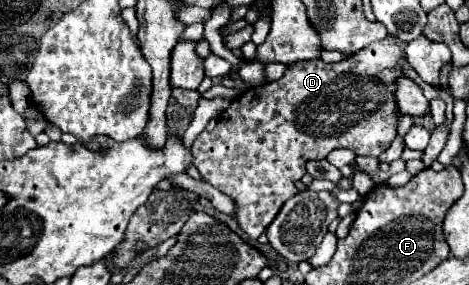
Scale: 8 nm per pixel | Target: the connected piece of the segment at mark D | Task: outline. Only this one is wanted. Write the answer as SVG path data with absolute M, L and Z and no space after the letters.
M388 36L336 64L326 64L322 60L296 62L288 66L280 80L248 88L240 94L240 100L236 96L218 116L216 128L212 132L204 130L194 140L190 148L194 156L192 164L198 168L204 182L212 184L234 200L234 218L252 240L260 238L284 202L300 192L296 184L306 174L306 162L322 160L336 148L348 148L356 156L380 156L392 144L398 120L394 80L396 74L402 74L398 66L402 56L404 50L394 44L392 36Z

